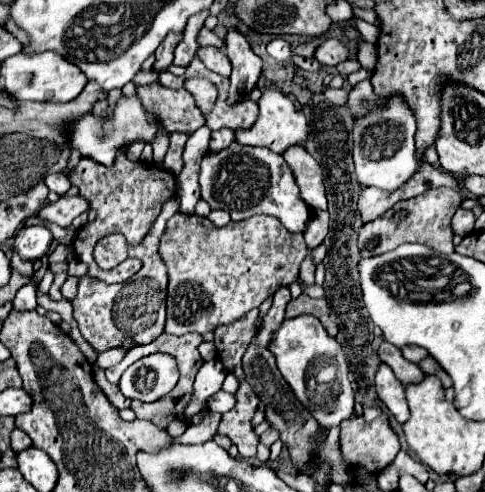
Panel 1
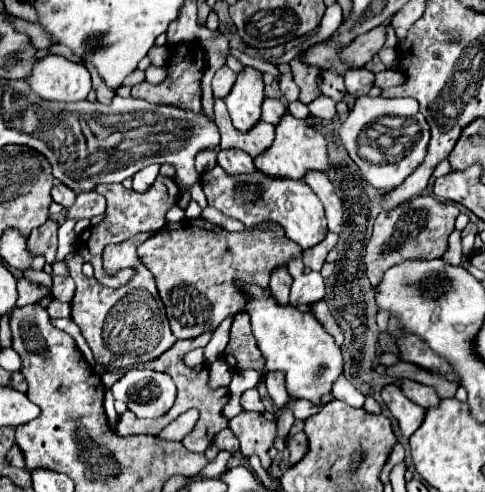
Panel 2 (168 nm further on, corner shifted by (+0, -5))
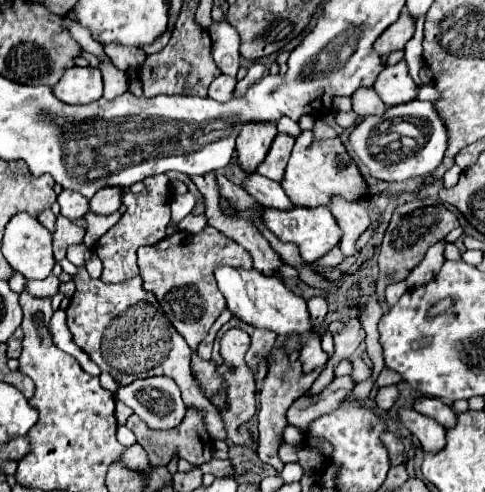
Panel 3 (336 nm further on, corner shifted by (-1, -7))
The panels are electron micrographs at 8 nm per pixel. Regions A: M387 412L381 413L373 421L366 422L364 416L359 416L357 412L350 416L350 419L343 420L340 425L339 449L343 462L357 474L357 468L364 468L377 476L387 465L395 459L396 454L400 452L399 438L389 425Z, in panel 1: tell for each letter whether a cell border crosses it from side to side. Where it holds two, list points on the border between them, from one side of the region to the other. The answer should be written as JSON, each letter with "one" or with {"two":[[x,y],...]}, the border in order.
{"A":"one"}

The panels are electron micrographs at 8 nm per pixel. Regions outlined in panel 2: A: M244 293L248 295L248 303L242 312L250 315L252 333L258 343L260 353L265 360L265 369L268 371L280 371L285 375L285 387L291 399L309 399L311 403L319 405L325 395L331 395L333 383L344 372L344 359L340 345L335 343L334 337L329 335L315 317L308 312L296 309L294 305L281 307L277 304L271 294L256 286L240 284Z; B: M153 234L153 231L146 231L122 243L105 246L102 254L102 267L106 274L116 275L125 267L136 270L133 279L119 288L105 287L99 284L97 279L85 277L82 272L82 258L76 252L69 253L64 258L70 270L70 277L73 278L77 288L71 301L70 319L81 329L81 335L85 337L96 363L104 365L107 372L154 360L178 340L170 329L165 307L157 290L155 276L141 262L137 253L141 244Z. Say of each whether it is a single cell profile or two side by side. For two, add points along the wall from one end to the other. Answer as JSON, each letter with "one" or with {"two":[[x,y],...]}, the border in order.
{"A":"one","B":"one"}

